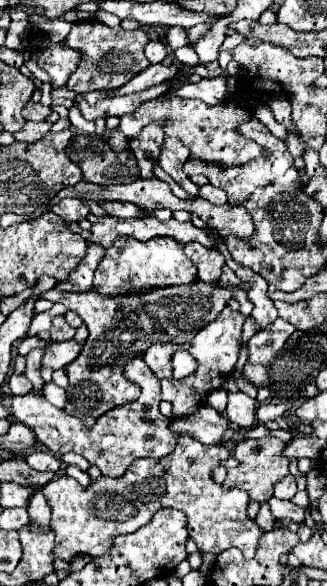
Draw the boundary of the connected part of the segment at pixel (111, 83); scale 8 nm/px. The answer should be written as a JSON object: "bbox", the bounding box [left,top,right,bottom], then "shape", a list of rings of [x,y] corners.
{"bbox":[63,18,149,94],"shape":[[[93,18],[77,22],[67,40],[63,42],[83,52],[83,60],[77,66],[77,72],[73,72],[73,76],[67,82],[67,88],[73,90],[75,94],[85,94],[93,90],[117,90],[149,66],[149,60],[143,54],[143,48],[149,42],[149,38],[143,30],[129,32],[123,28],[109,28]]]}

